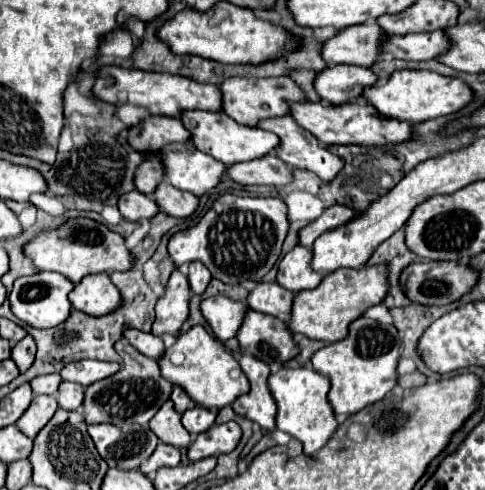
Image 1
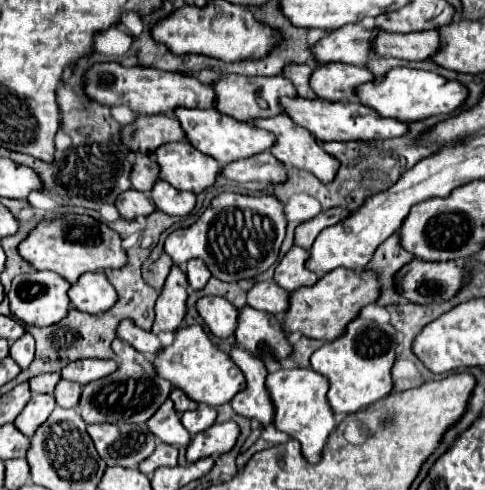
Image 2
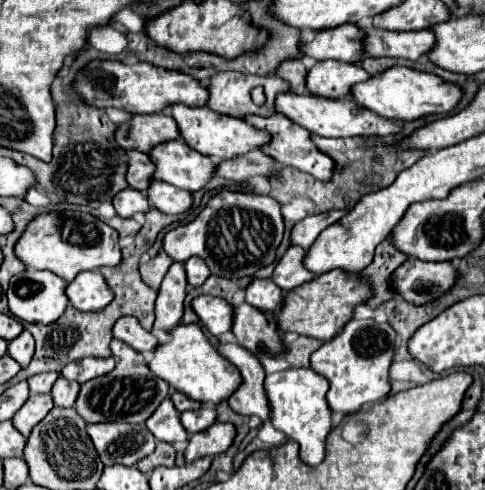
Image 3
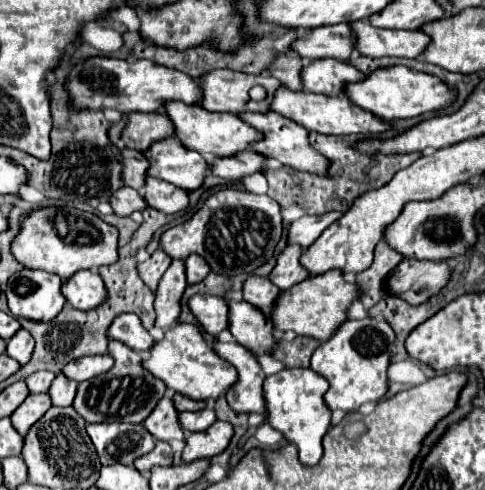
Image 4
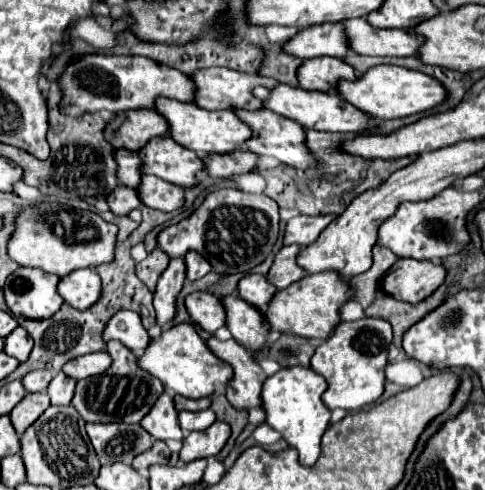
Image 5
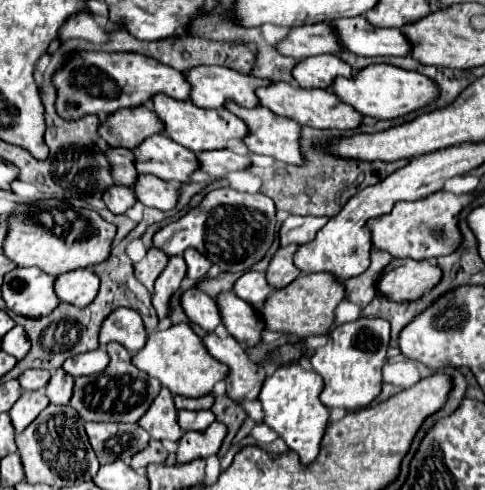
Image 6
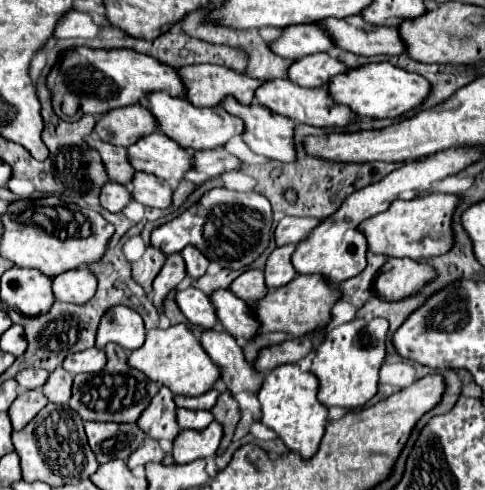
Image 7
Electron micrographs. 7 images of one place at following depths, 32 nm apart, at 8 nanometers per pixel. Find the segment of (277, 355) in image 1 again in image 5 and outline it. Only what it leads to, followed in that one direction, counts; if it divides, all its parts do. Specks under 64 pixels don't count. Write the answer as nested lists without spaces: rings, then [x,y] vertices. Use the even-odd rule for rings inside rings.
[[[222,296],[220,302],[226,312],[226,328],[234,340],[252,352],[264,348],[268,322],[264,320],[262,312],[236,296]]]

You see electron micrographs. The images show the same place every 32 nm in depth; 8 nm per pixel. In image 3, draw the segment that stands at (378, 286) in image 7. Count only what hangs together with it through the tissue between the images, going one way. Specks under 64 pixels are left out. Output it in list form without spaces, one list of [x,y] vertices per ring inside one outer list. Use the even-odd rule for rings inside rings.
[[[408,258],[392,274],[394,290],[410,304],[428,304],[440,298],[452,284],[456,270],[450,262],[422,262]]]

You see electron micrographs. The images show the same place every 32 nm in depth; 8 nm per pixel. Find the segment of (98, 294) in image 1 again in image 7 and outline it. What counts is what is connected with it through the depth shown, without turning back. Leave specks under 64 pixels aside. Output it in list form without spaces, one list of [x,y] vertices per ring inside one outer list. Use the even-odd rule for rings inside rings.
[[[68,270],[52,278],[54,298],[60,302],[84,304],[96,292],[96,276],[90,270]]]

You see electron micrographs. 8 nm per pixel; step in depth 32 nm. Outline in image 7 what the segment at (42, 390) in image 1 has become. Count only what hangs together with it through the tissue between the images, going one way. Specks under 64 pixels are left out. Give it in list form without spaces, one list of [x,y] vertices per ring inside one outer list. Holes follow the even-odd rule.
[[[26,368],[26,370],[22,370],[22,372],[18,372],[16,374],[16,382],[18,382],[18,386],[22,388],[22,390],[32,390],[32,388],[40,388],[44,382],[46,382],[46,378],[48,378],[48,372],[44,372],[44,370],[36,370],[36,368]]]

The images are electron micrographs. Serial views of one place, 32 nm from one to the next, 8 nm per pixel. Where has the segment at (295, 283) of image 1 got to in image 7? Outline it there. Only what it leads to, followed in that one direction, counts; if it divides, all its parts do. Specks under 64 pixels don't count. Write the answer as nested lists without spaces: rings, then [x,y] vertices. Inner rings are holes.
[[[294,244],[280,246],[280,248],[274,248],[274,252],[268,256],[266,268],[264,268],[268,288],[278,288],[282,284],[288,284],[296,276],[294,268],[290,264],[290,256],[292,256],[294,248],[296,248]]]

